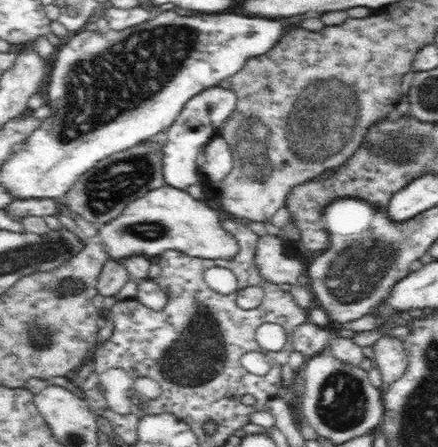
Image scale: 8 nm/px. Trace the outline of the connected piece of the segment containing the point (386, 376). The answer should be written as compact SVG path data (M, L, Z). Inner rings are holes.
M382 336L371 347L374 352L372 362L380 370L384 382L392 384L404 374L408 359L402 338Z

